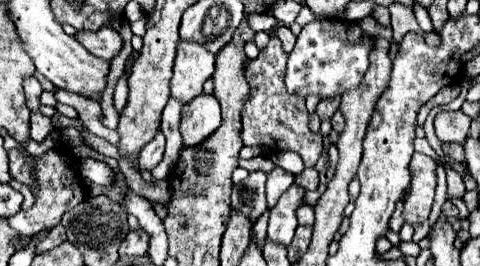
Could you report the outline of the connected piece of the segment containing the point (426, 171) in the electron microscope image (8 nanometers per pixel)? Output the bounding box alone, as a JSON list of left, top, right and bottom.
[403,154,437,242]

